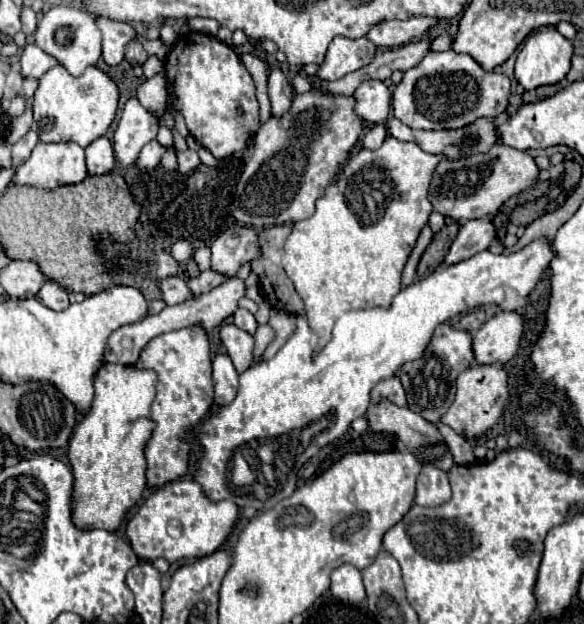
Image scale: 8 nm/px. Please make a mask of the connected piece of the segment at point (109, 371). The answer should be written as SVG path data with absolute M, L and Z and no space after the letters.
M104 364L94 382L92 410L74 428L68 460L74 472L72 488L72 522L78 530L110 530L116 532L126 520L128 510L142 498L146 488L146 458L144 444L148 442L154 422L150 420L150 404L156 396L156 374L152 370L136 370L122 364Z

